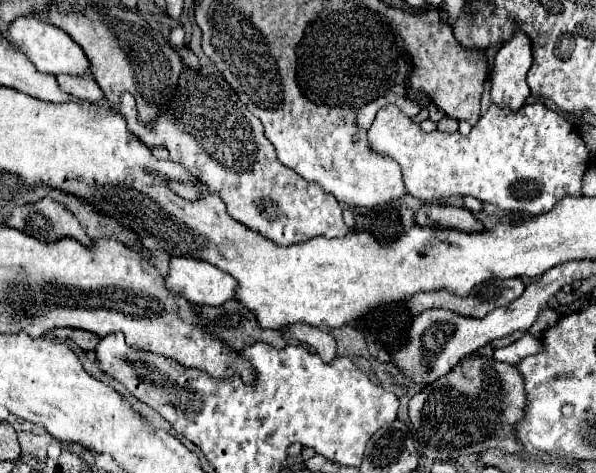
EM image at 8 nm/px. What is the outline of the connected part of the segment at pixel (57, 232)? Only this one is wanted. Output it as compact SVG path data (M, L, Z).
M44 198L36 204L14 208L6 224L16 230L22 230L28 236L34 236L40 242L56 242L60 238L74 238L82 246L92 246L92 240L86 236L78 220L50 198Z

